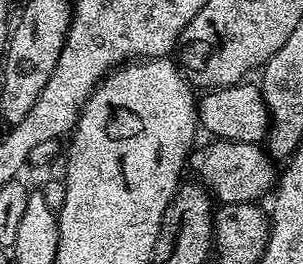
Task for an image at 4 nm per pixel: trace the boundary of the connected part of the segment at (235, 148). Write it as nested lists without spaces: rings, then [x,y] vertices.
[[[217,139],[211,143],[213,145],[204,145],[201,149],[200,146],[193,148],[186,161],[186,165],[188,169],[192,168],[193,175],[197,177],[193,178],[195,178],[203,188],[207,189],[209,194],[211,194],[220,205],[242,204],[247,201],[256,203],[261,200],[259,197],[266,196],[265,198],[267,198],[269,194],[273,192],[278,180],[278,169],[272,166],[273,158],[269,156],[259,144],[250,141],[234,142]]]

